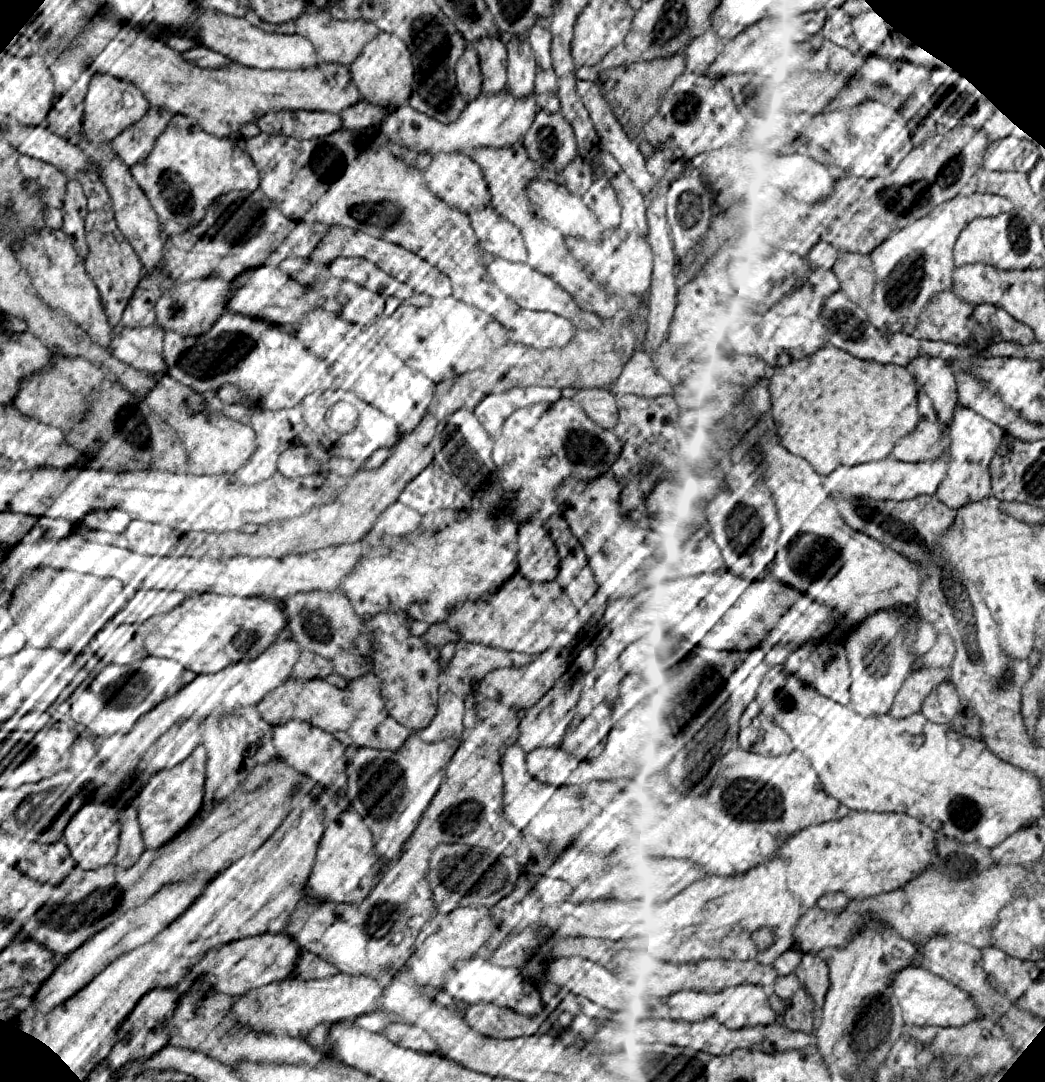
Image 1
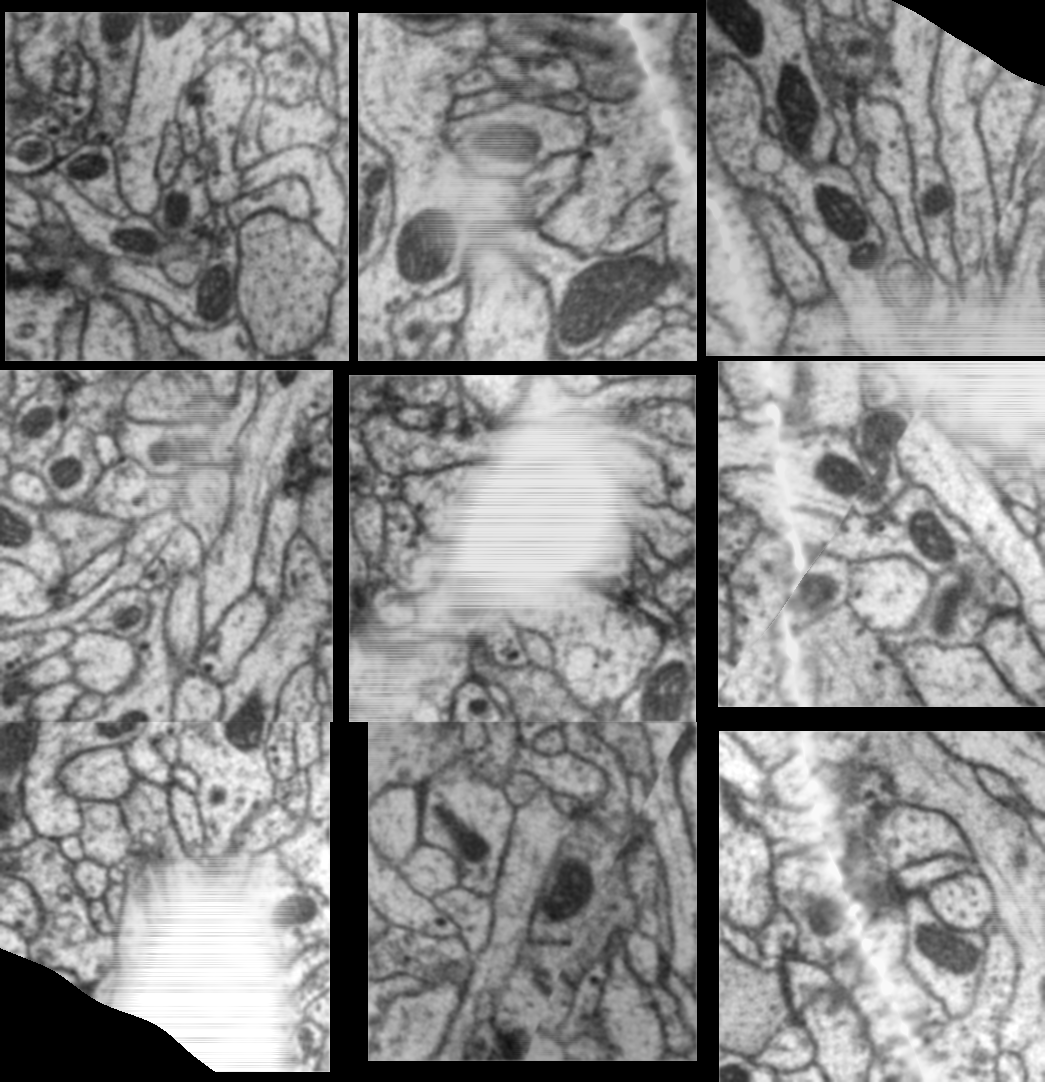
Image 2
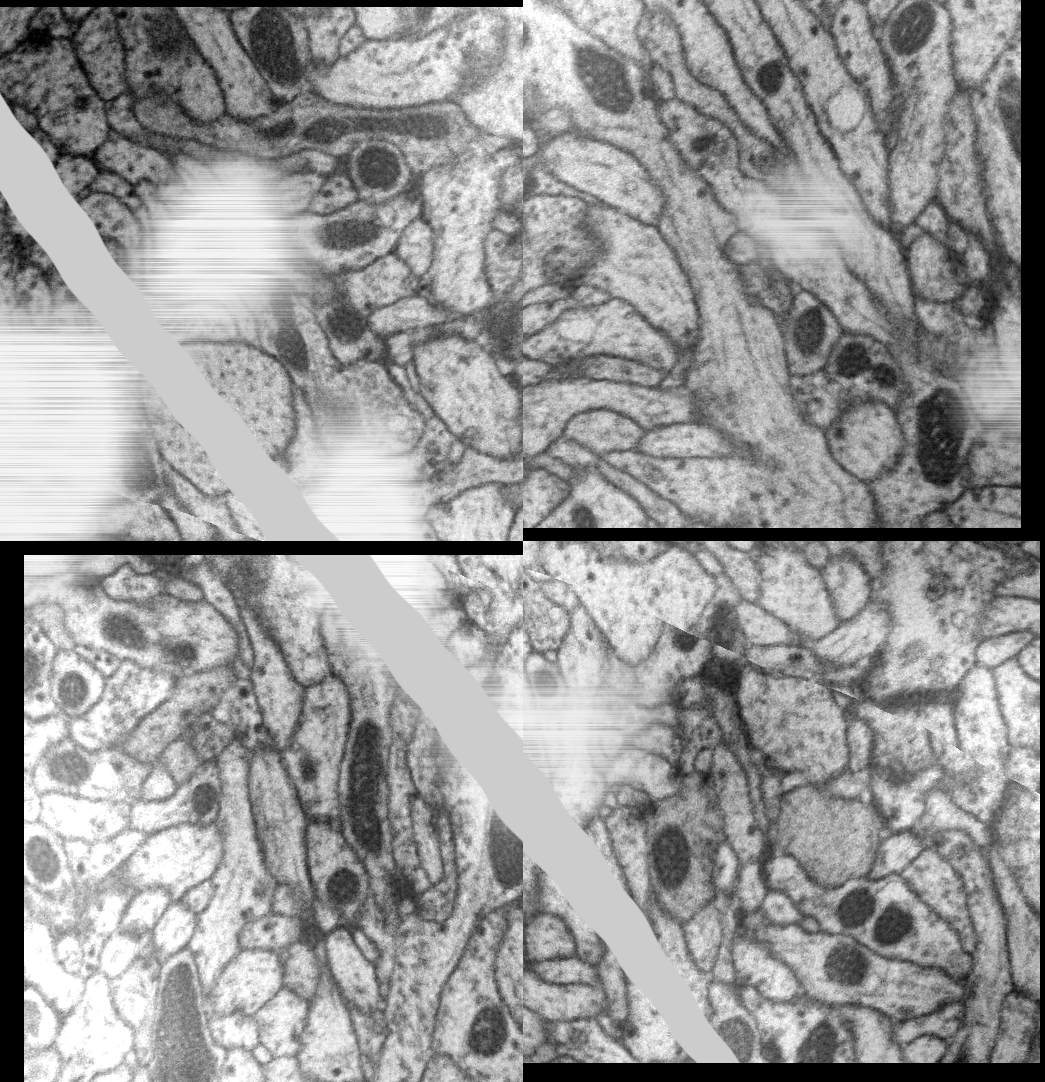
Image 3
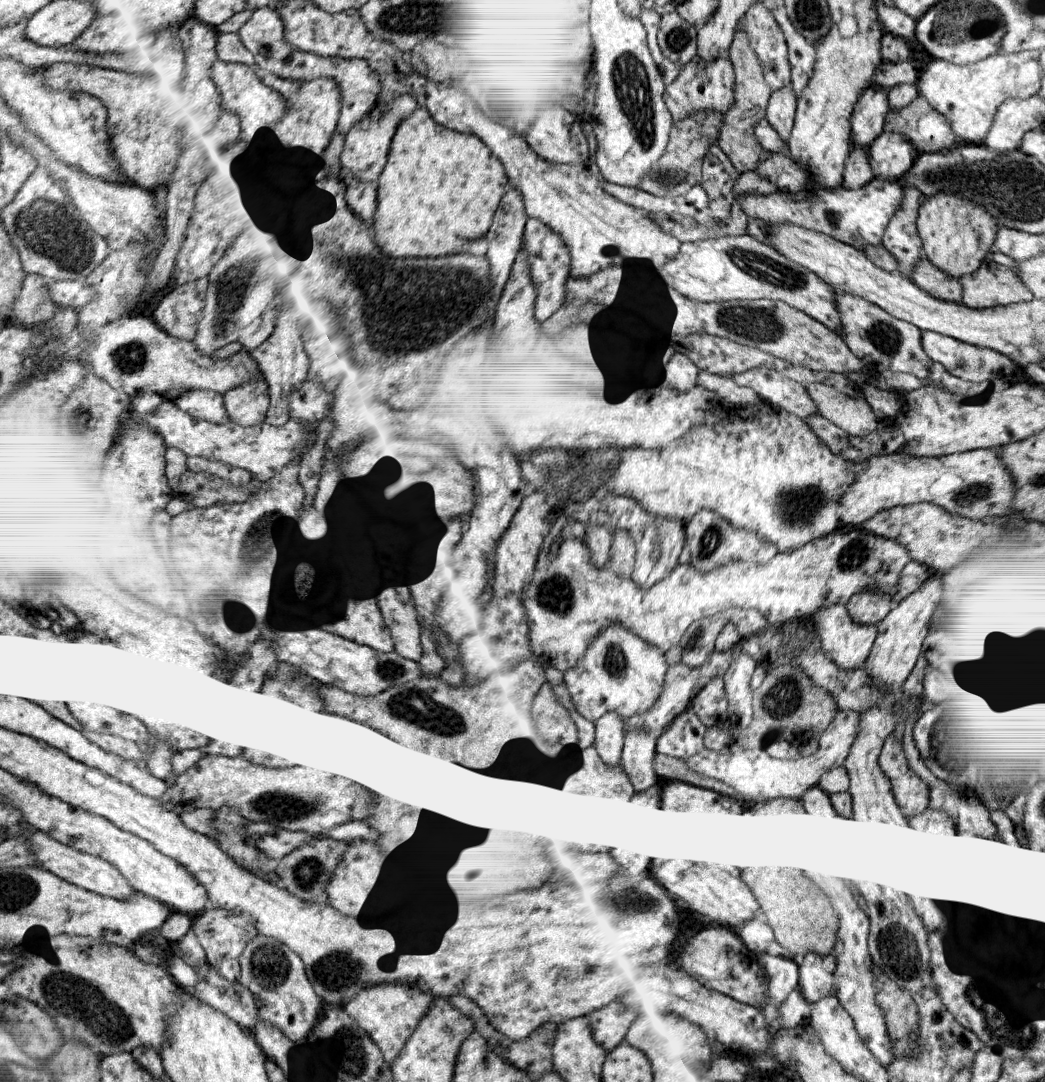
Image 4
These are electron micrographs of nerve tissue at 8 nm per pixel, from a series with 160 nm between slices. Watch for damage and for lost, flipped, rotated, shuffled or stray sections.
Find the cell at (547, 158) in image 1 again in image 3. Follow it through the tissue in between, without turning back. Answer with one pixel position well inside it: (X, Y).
(198, 801)

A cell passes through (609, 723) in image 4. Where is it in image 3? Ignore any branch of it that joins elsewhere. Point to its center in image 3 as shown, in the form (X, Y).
(760, 629)

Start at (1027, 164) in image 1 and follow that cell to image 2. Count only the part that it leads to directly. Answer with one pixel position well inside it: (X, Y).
(17, 208)

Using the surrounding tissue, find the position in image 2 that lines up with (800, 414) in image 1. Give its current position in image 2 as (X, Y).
(296, 307)

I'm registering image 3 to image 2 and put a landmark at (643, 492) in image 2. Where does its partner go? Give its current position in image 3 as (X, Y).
(627, 441)

